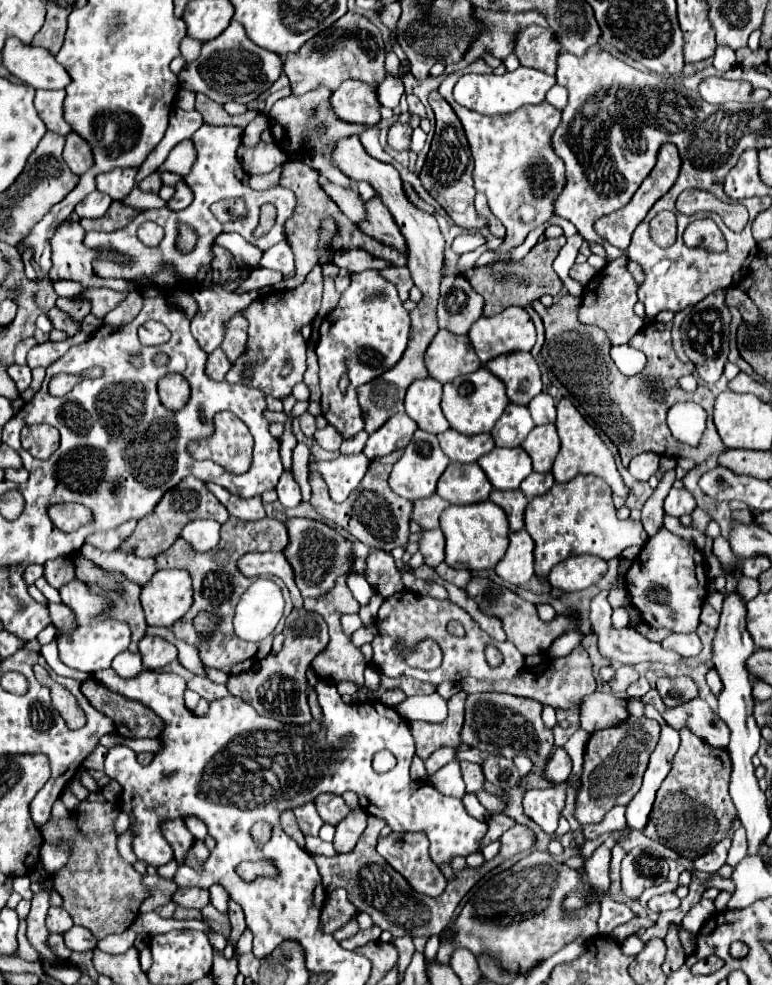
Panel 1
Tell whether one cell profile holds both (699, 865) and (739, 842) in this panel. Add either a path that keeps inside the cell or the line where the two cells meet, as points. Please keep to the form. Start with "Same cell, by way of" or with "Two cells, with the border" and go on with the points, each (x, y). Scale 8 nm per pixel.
Two cells, with the border (725, 865), (727, 853), (729, 847), (731, 846), (733, 833)

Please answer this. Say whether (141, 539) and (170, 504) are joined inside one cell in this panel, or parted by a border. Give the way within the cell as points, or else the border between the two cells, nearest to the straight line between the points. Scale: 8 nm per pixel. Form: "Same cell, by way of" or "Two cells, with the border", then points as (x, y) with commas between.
Same cell, by way of (160, 524)

